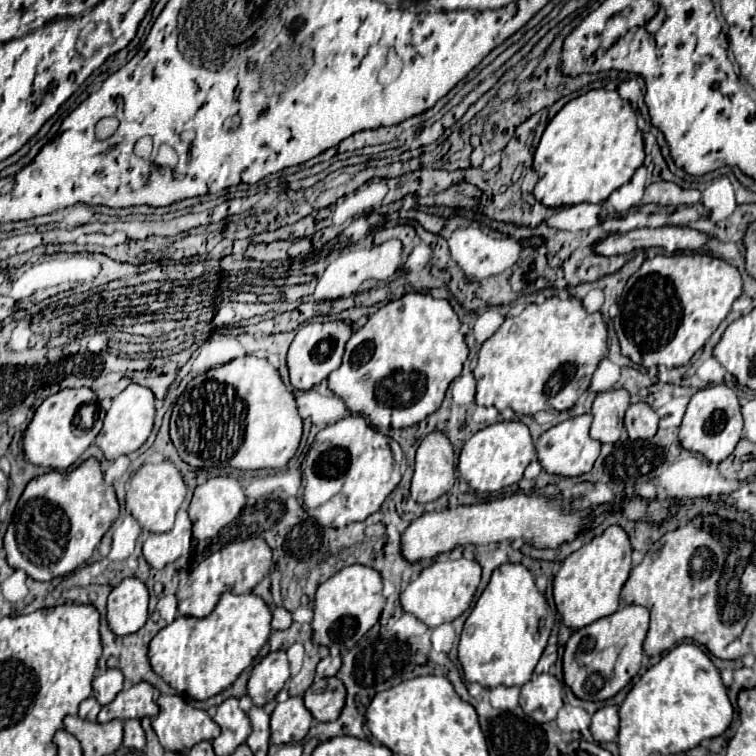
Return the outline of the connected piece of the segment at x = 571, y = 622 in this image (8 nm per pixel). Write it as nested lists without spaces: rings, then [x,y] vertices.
[[[611,524],[589,544],[581,546],[561,562],[561,568],[553,580],[553,596],[565,626],[579,630],[603,616],[613,614],[619,608],[619,592],[633,566],[631,552],[633,548],[627,532],[619,524]]]

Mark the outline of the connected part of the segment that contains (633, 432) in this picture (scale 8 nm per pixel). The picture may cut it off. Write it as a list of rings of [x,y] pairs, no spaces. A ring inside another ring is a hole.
[[[637,402],[627,408],[625,428],[627,428],[631,440],[653,438],[657,432],[657,422],[659,422],[657,412],[645,402]]]

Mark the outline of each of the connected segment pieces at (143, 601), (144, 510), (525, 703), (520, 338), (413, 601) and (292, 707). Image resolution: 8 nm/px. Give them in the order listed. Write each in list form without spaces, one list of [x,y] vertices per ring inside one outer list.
[[[125,578],[109,594],[107,620],[117,636],[137,632],[147,620],[149,592],[139,578]]]
[[[159,462],[159,464],[143,464],[137,474],[131,478],[125,498],[125,508],[133,514],[133,518],[143,526],[147,532],[167,532],[173,526],[175,514],[181,508],[185,498],[187,486],[173,462]]]
[[[537,674],[521,686],[519,704],[535,722],[551,722],[563,706],[563,684],[551,674]]]
[[[547,298],[543,304],[527,304],[521,314],[505,318],[499,330],[481,344],[473,376],[477,380],[477,404],[495,406],[499,412],[511,408],[515,414],[537,414],[541,410],[571,408],[577,398],[589,388],[591,376],[607,352],[607,328],[601,312],[589,314],[581,300]]]
[[[463,556],[459,560],[435,560],[433,564],[423,568],[419,576],[413,582],[409,582],[407,588],[401,592],[401,606],[405,612],[415,614],[429,628],[435,628],[443,622],[455,620],[469,608],[479,580],[481,566],[475,560],[467,560]]]
[[[301,696],[279,702],[271,714],[271,742],[273,744],[295,744],[305,738],[311,726],[311,712],[305,708]]]

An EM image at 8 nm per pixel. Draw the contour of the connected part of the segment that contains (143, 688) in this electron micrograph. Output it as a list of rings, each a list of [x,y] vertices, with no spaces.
[[[139,682],[131,686],[129,690],[121,690],[117,698],[103,706],[99,712],[97,722],[109,722],[109,720],[129,720],[129,718],[153,718],[159,714],[159,706],[153,702],[155,688],[149,682]]]

